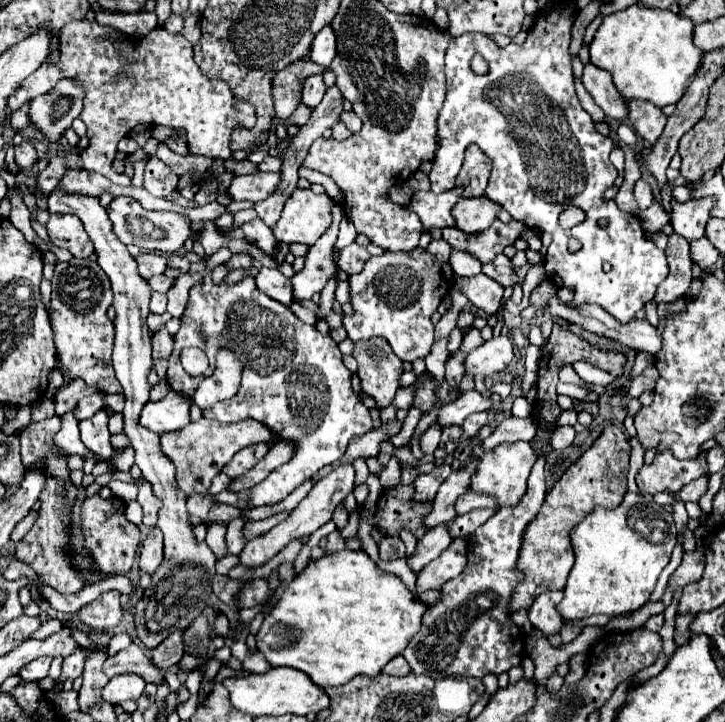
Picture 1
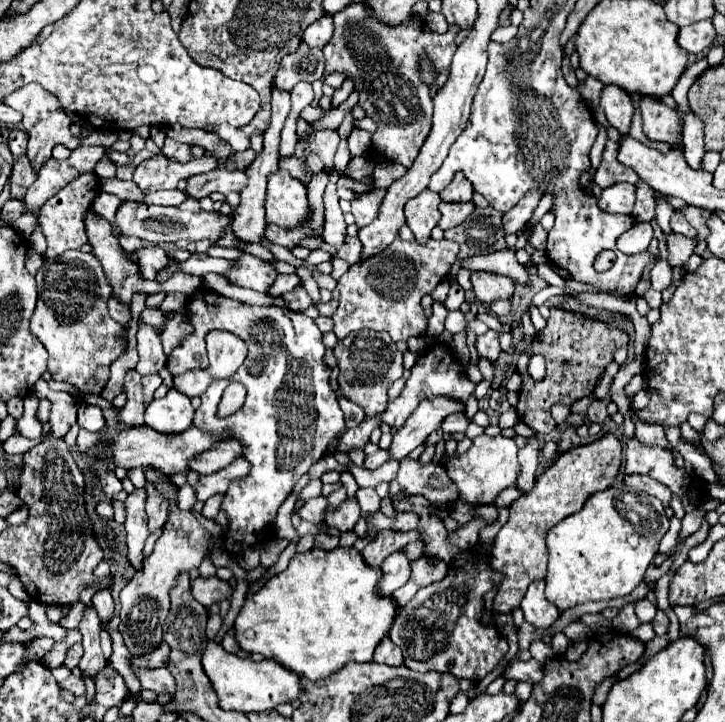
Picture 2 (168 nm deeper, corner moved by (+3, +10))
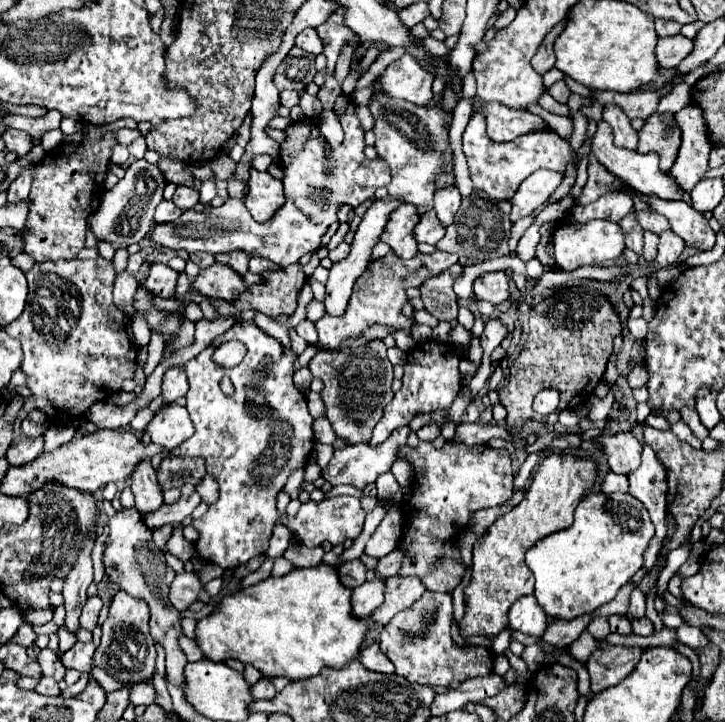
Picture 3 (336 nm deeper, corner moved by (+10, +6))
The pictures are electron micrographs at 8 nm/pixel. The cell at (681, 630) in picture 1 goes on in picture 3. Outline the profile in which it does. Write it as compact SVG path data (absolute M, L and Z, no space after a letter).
M648 617L634 619L634 621L632 621L632 631L634 631L636 635L652 635L652 633L654 633L654 623L652 623Z

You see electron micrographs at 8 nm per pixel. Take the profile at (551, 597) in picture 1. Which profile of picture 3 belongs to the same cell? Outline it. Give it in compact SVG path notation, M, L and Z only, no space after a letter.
M524 595L510 607L510 629L542 637L546 627L546 613L540 609L534 595Z

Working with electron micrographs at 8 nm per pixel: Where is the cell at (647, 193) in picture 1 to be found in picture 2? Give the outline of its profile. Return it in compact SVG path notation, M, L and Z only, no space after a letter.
M615 183L601 193L597 205L605 209L605 213L623 213L631 215L635 203L635 187L629 183Z

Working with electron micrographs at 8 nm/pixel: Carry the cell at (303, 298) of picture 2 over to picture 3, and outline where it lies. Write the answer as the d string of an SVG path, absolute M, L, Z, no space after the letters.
M290 265L276 273L262 273L264 285L252 285L244 297L238 297L234 305L238 309L256 309L264 315L292 315L296 299L306 283L306 275L298 265Z

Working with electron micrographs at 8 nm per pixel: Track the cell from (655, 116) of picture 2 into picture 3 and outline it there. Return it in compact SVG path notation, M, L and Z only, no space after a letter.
M672 113L650 115L644 121L644 127L638 131L638 151L660 153L664 171L672 167L678 147L680 147L680 129L674 123Z

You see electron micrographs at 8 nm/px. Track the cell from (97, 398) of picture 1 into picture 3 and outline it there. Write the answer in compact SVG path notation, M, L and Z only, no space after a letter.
M20 439L16 445L12 445L6 453L6 459L10 465L24 465L36 459L40 453L44 453L44 439L32 439L30 445L26 445L26 439Z

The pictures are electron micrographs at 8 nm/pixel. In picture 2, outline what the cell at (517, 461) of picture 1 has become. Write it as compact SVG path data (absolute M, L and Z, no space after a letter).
M479 435L473 439L473 445L469 447L469 451L465 451L463 455L457 455L453 451L453 441L447 441L443 461L445 461L447 477L457 485L459 501L471 507L491 505L503 489L515 485L517 475L519 475L517 445L513 439L507 439L503 435L495 435L495 437Z

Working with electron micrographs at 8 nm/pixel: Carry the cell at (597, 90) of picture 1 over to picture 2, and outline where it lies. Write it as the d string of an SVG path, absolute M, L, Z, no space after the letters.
M605 85L601 93L601 107L605 109L609 125L613 125L621 135L627 135L633 117L633 105L629 95L617 85Z

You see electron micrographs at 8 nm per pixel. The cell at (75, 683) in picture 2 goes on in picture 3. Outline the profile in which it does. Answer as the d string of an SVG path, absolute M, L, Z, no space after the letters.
M42 677L42 681L36 685L36 691L42 693L42 695L60 695L60 689L58 689L58 683L52 679L52 677Z

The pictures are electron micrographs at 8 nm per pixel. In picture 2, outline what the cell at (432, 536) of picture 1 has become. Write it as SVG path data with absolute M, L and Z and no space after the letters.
M401 551L389 555L381 565L381 575L383 577L379 581L377 593L379 595L391 595L395 589L405 585L405 581L409 579L409 575L411 575L409 559Z

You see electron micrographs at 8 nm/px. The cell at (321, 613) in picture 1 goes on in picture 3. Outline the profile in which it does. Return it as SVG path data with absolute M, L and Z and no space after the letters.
M316 565L316 567L296 567L284 577L268 577L252 587L246 587L234 595L226 595L218 611L200 619L196 625L196 641L204 651L204 657L214 661L224 661L228 657L240 659L260 669L264 675L280 675L292 681L310 679L320 673L324 667L344 667L350 661L358 659L368 623L360 617L354 617L350 611L352 599L350 587L340 583L340 571L334 565Z

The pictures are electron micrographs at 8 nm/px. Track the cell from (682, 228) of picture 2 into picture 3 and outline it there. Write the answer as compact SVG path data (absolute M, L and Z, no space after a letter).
M664 231L660 233L660 243L658 243L658 263L662 267L674 263L678 259L678 255L684 251L684 241L682 237L678 237L674 231Z

